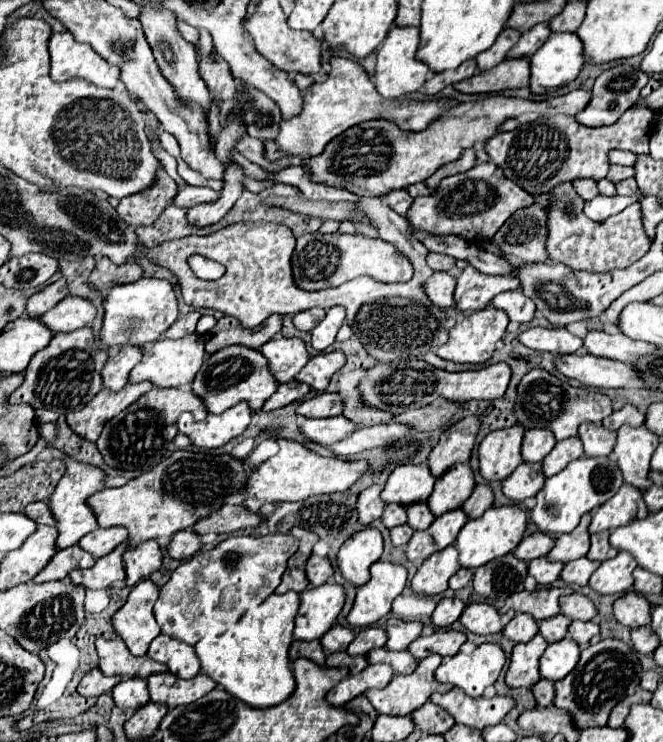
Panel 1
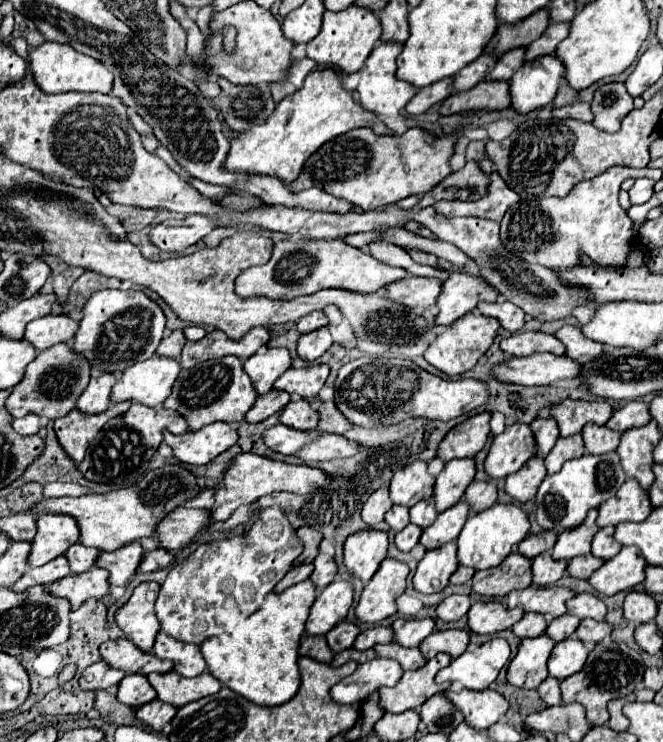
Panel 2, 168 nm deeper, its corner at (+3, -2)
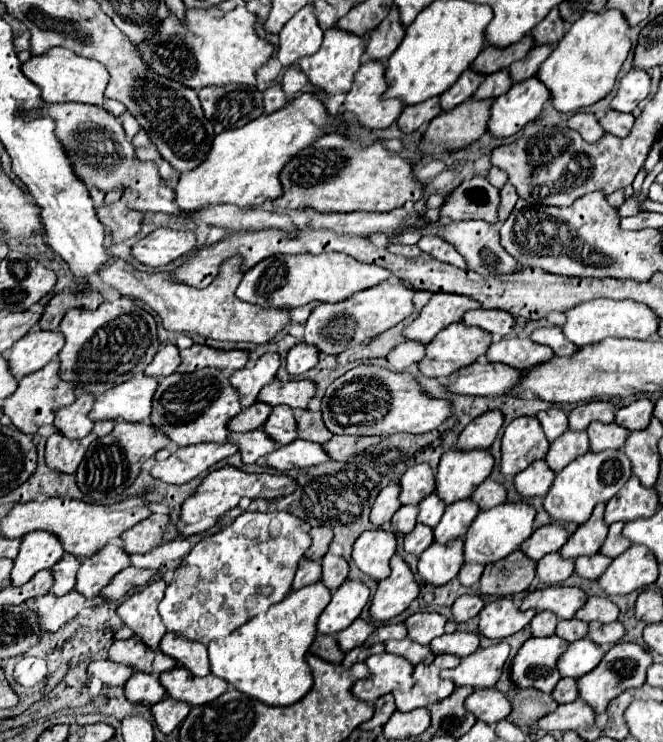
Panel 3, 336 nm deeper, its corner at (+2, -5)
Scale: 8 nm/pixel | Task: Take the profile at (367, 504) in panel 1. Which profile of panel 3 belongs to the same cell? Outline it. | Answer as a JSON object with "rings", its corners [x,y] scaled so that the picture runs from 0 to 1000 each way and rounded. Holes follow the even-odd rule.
{"rings":[[[585,652],[579,660],[573,660],[573,666],[564,674],[561,690],[558,690],[558,704],[573,712],[579,704],[588,704],[591,693],[606,682],[600,674],[603,666],[603,655],[600,652]]]}

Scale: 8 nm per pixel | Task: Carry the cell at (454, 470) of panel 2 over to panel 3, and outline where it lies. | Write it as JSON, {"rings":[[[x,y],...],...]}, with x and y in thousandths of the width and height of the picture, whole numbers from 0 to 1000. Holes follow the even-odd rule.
{"rings":[[[715,606],[715,609],[670,609],[661,642],[658,642],[658,666],[673,677],[691,677],[709,671],[721,652],[739,642],[745,628],[745,617],[736,606]]]}

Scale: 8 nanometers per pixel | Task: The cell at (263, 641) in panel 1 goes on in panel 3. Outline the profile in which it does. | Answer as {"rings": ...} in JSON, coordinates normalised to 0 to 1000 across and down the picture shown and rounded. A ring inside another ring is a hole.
{"rings":[[[486,784],[437,798],[425,811],[410,814],[368,844],[314,868],[320,908],[404,951],[449,946],[471,927],[471,908],[459,884],[477,860],[477,836],[495,811],[498,795]]]}

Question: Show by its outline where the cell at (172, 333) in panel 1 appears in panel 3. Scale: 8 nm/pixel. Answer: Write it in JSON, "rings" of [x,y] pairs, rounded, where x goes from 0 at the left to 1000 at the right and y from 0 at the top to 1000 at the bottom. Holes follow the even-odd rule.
{"rings":[[[247,464],[238,477],[232,480],[232,485],[220,493],[217,504],[223,507],[256,507],[259,501],[265,501],[265,496],[271,493],[271,472],[265,464]]]}

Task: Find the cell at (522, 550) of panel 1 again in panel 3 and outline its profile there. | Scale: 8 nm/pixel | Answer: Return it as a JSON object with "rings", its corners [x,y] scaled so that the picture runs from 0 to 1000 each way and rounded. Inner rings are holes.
{"rings":[[[827,706],[811,712],[796,728],[790,728],[784,741],[802,755],[814,755],[830,744],[842,744],[854,728],[857,728],[857,720],[845,706]]]}

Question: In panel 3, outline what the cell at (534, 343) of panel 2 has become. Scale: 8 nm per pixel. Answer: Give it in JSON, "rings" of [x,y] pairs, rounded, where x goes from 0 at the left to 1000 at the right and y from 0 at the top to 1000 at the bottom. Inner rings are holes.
{"rings":[[[757,456],[751,461],[742,461],[733,485],[736,488],[760,488],[775,496],[802,496],[808,491],[821,491],[821,485],[830,485],[836,477],[830,469],[821,469],[817,464],[802,461],[799,456]]]}

